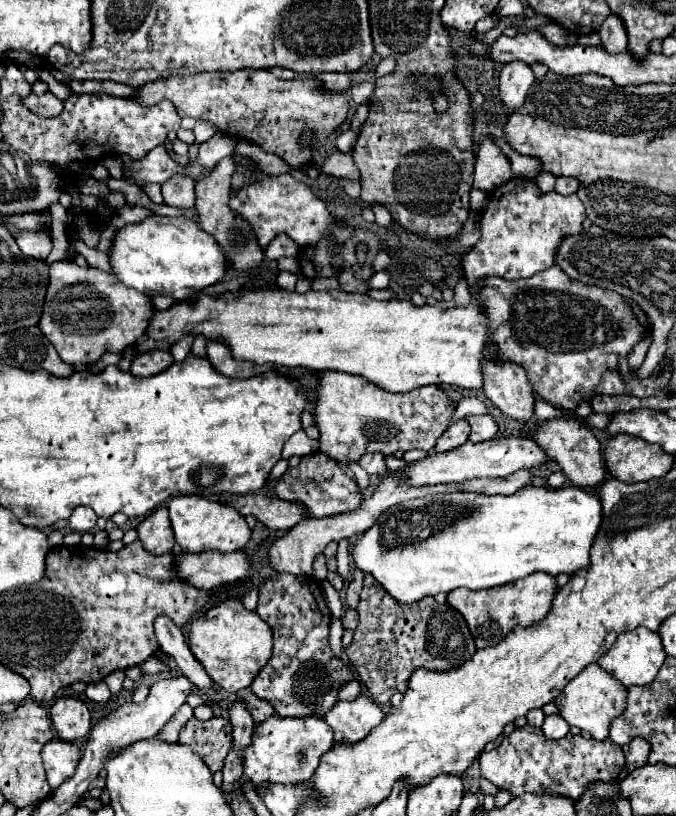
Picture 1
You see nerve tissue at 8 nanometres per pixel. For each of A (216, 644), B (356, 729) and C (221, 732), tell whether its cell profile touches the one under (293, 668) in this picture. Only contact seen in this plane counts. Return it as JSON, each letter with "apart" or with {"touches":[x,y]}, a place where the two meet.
{"A":{"touches":[271,648]},"B":{"touches":[330,709]},"C":"apart"}

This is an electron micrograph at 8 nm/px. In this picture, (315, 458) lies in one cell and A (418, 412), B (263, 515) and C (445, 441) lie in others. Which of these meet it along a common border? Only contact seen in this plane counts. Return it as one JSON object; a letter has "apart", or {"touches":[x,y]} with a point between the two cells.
{"A":{"touches":[331,458]},"B":{"touches":[292,500]},"C":"apart"}

